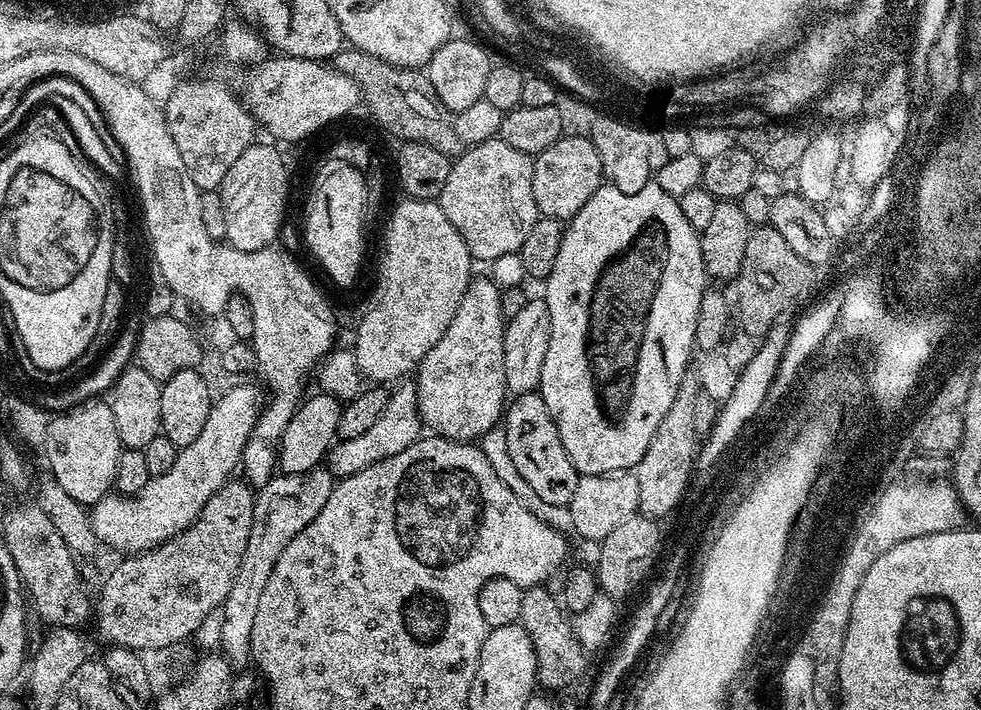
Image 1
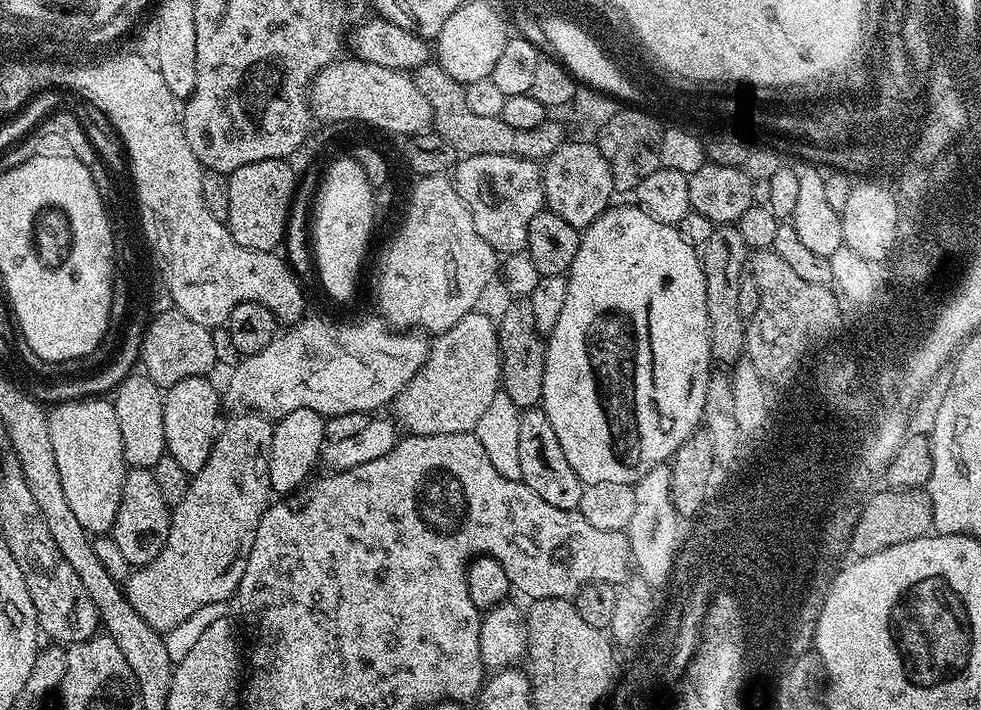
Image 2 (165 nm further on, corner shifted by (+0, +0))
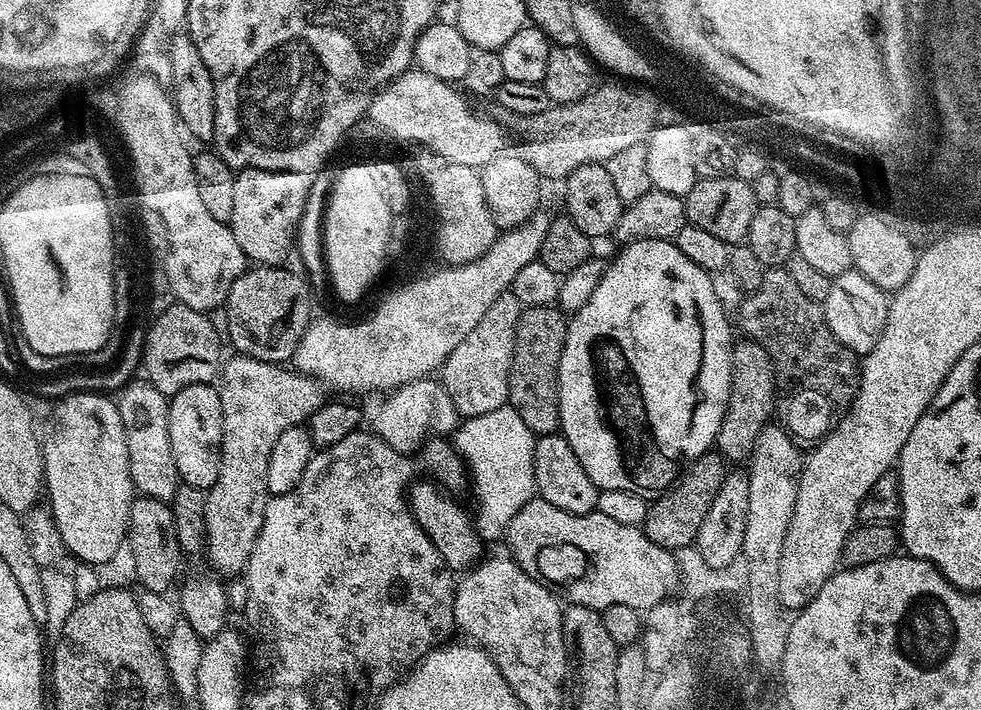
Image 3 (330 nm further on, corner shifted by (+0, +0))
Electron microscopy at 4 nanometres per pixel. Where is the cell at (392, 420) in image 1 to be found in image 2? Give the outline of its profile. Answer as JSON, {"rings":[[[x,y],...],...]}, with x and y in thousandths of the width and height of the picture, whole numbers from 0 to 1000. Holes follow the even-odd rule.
{"rings":[[[489,438],[476,439],[459,465],[439,480],[434,510],[400,565],[399,585],[413,610],[433,614],[484,608],[487,589],[511,551],[508,456]]]}

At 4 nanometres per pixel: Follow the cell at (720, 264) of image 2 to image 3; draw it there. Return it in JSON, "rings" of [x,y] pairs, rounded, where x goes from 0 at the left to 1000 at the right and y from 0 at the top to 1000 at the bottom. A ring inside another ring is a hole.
{"rings":[[[758,476],[746,487],[746,548],[744,566],[738,585],[734,608],[730,614],[729,630],[735,642],[743,649],[761,649],[767,641],[773,611],[788,590],[791,580],[791,523],[785,499],[777,486]]]}

